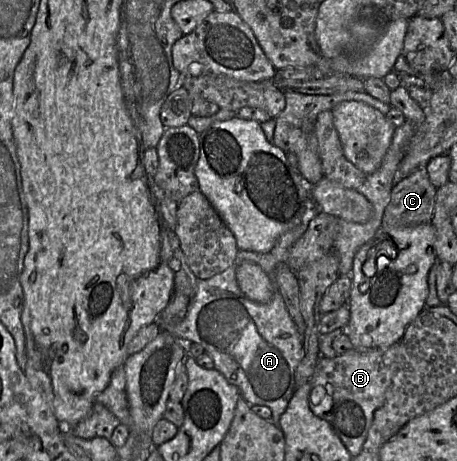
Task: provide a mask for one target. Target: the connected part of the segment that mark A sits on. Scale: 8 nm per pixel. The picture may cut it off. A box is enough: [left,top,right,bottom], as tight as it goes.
[165,198,319,428]

